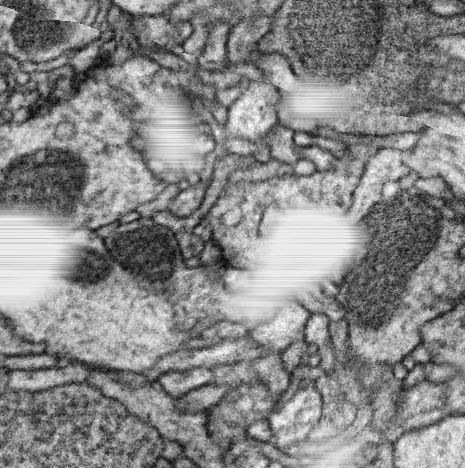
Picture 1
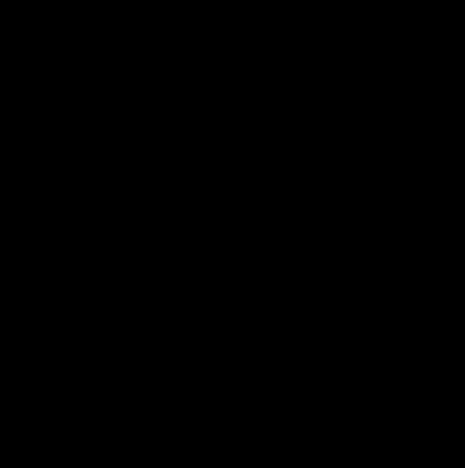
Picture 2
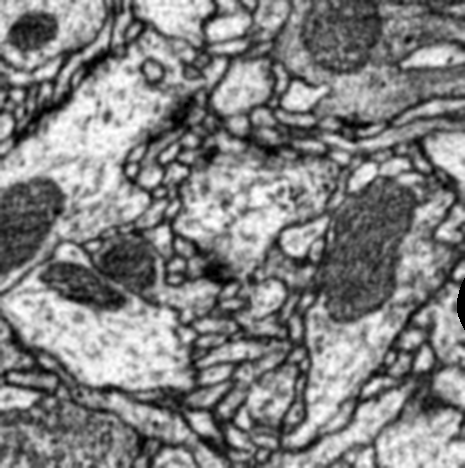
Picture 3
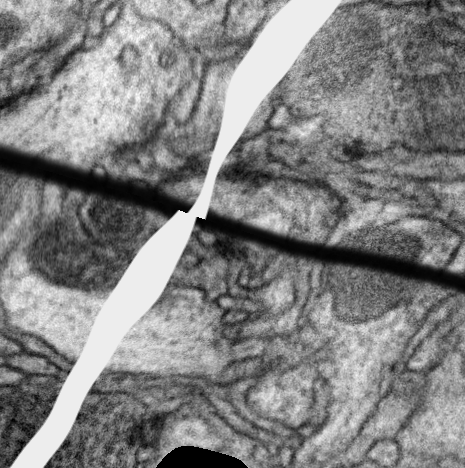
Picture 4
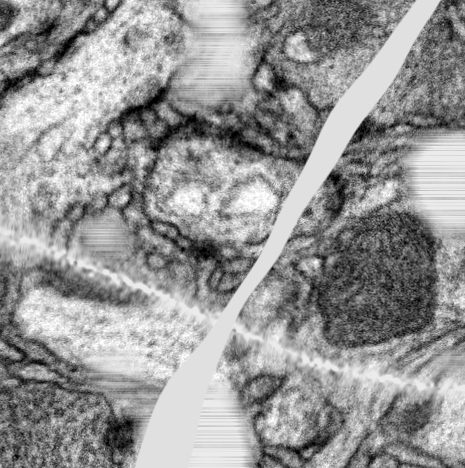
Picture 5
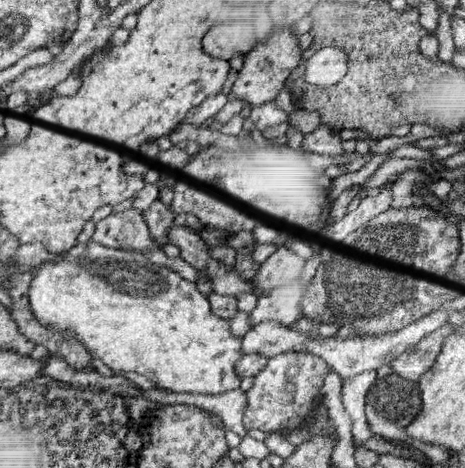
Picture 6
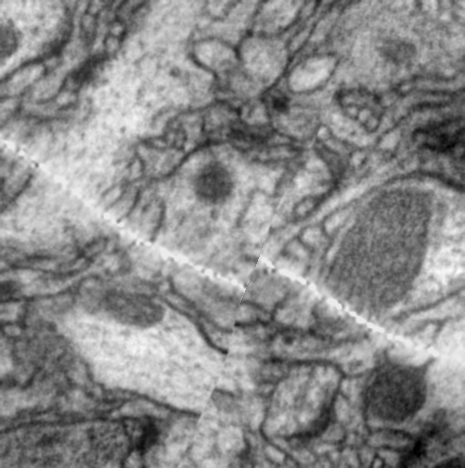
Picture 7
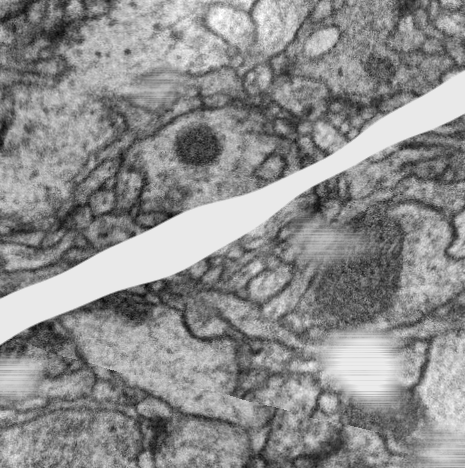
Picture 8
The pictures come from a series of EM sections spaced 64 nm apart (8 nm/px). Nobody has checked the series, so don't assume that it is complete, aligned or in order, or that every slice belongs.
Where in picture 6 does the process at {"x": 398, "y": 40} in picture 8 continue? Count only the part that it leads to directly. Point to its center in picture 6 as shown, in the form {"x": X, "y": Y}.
{"x": 429, "y": 44}

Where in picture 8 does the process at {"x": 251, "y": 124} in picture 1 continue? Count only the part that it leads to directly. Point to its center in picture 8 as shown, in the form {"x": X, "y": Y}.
{"x": 278, "y": 17}

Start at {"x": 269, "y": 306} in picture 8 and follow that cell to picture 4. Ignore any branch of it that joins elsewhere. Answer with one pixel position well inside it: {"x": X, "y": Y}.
{"x": 288, "y": 322}

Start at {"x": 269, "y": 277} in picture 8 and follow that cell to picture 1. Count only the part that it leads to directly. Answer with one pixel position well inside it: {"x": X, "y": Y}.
{"x": 288, "y": 327}

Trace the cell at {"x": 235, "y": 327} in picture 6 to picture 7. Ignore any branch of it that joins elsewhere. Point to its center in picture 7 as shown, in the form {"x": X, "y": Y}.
{"x": 263, "y": 332}

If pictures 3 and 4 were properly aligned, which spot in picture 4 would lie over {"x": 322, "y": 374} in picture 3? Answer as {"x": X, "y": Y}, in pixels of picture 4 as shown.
{"x": 338, "y": 374}

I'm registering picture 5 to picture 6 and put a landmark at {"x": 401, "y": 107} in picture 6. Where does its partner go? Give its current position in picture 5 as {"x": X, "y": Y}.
{"x": 408, "y": 95}

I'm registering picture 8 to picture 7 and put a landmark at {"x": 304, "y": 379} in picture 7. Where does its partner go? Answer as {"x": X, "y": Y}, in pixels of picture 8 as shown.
{"x": 276, "y": 392}

